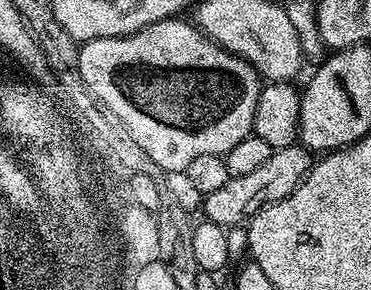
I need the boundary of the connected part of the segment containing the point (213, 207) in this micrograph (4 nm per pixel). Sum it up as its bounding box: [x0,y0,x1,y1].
[204,143,311,227]

